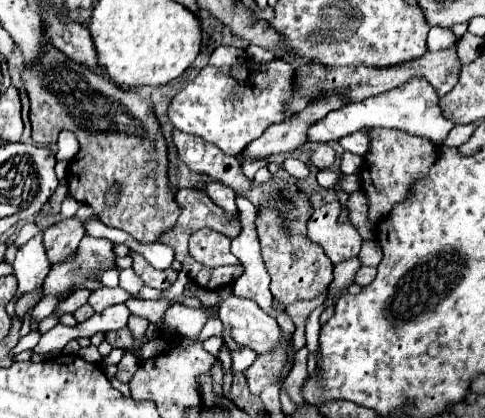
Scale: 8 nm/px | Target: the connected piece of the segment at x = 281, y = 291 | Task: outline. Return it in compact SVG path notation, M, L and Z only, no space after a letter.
M286 188L280 198L270 198L256 218L258 238L262 244L262 260L272 278L270 290L274 298L278 298L284 306L290 306L290 302L312 300L320 296L326 292L334 278L334 264L326 252L306 236L306 222L310 214L312 208L306 196L296 194L296 188Z

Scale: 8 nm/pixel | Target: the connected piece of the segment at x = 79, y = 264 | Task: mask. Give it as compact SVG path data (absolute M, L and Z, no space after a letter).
M86 234L80 240L78 254L74 254L74 258L66 258L66 262L52 266L42 286L44 296L36 306L46 306L46 310L54 312L66 294L88 282L86 274L90 274L90 270L106 270L106 266L116 266L114 242Z

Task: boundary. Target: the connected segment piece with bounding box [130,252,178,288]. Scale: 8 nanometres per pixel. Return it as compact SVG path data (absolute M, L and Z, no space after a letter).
M130 252L130 256L134 258L134 264L132 264L134 272L144 280L146 286L170 288L176 282L176 278L178 278L176 270L156 270L142 256L138 256L136 252Z

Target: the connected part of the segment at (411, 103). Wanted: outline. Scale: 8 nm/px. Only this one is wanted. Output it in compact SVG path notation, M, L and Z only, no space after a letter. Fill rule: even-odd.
M412 78L410 82L406 82L406 86L388 90L388 94L376 94L376 96L364 98L362 102L348 102L340 110L332 110L330 114L326 114L326 118L310 124L308 140L310 142L340 140L352 132L370 130L376 126L378 128L398 128L408 134L428 138L434 146L442 146L448 132L454 128L454 122L442 116L442 110L438 106L438 94L426 82L426 78Z

